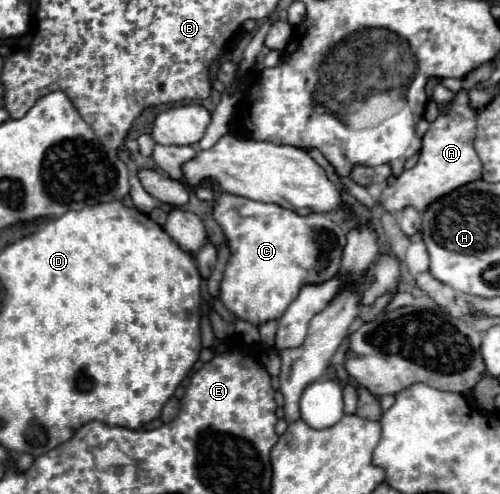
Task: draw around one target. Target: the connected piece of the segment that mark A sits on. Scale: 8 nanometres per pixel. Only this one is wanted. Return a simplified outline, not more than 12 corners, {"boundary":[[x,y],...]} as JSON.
{"boundary":[[460,91],[422,139],[420,161],[380,195],[426,211],[478,181],[476,113]]}

